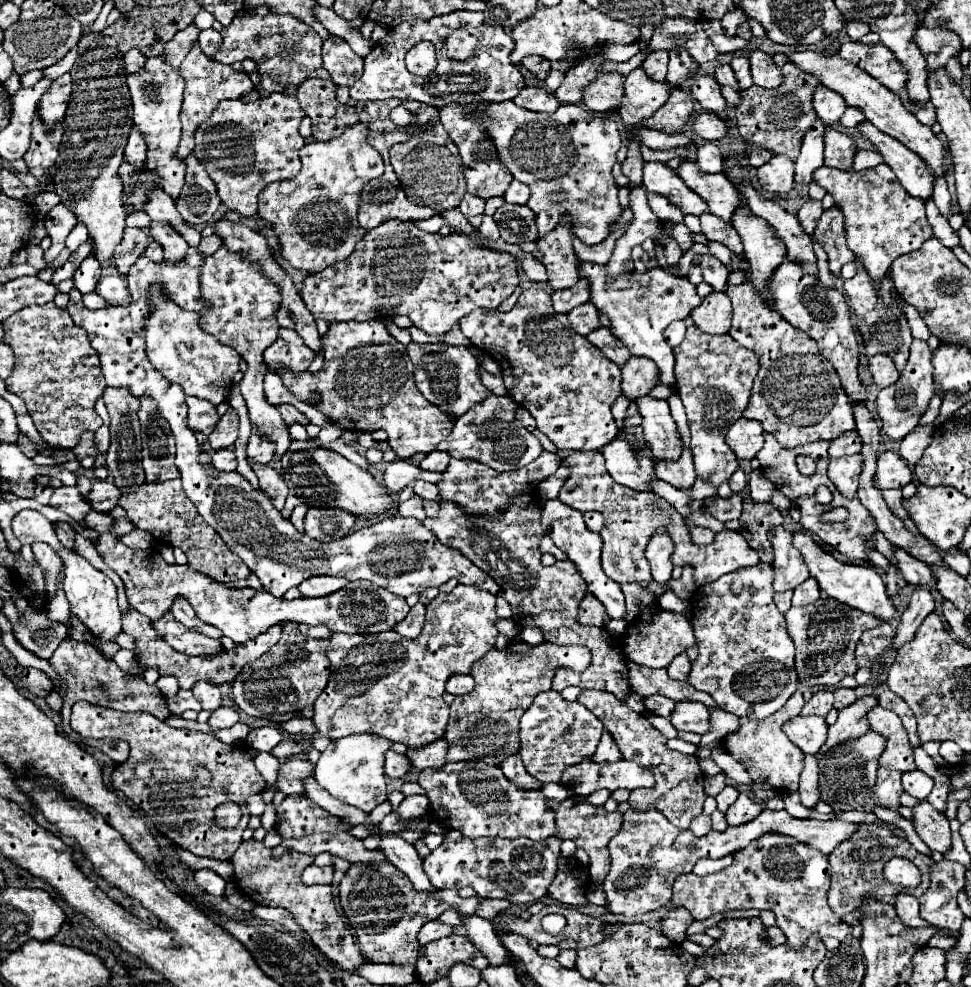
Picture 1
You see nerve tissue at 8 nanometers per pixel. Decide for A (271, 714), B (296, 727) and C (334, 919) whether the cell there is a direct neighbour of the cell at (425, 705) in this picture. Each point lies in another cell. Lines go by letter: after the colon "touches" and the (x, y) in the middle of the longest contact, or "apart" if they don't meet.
A: touches (329, 671)
B: touches (313, 724)
C: apart

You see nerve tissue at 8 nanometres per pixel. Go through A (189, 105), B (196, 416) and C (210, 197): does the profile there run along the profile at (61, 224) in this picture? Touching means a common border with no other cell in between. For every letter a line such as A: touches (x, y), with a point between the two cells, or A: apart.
A: apart
B: apart
C: apart

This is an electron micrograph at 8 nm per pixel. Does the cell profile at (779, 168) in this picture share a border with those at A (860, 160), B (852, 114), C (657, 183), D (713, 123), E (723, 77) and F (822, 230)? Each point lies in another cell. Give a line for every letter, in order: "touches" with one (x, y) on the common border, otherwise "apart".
A: apart
B: apart
C: apart
D: apart
E: apart
F: apart

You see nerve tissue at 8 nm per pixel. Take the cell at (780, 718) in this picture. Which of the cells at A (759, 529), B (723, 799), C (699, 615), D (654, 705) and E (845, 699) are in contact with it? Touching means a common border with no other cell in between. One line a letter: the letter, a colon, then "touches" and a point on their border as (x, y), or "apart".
A: apart
B: apart
C: touches (770, 714)
D: apart
E: apart

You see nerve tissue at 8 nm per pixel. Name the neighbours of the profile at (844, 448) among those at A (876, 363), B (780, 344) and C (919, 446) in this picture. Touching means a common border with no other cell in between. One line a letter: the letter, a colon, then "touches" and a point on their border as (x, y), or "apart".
A: apart
B: touches (842, 433)
C: apart

